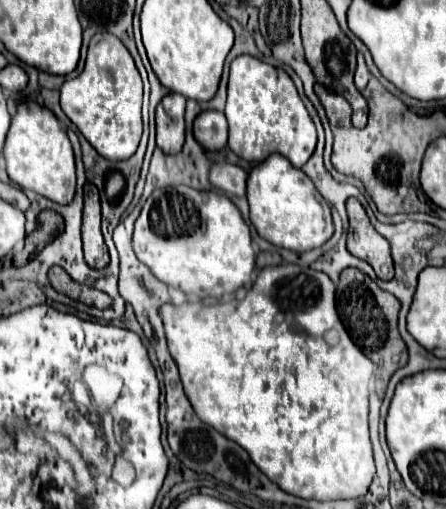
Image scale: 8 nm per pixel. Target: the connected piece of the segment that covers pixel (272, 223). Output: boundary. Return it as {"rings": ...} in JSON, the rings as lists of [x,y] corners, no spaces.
{"rings":[[[269,155],[269,159],[253,167],[247,179],[246,197],[257,233],[277,247],[303,253],[321,247],[333,235],[329,203],[317,195],[313,181],[283,155]]]}

